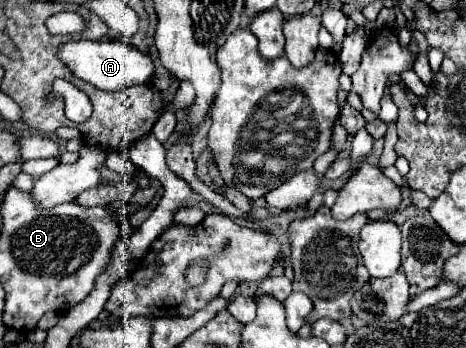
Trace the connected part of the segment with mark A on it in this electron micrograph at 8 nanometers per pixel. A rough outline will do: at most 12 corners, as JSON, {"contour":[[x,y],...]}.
{"contour":[[67,41],[57,57],[81,81],[119,91],[155,75],[125,41]]}

